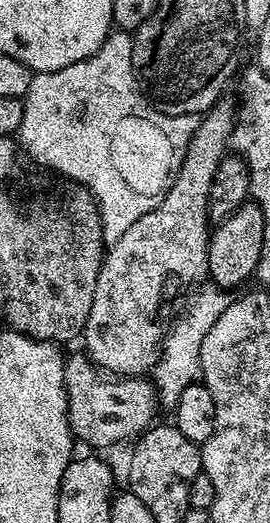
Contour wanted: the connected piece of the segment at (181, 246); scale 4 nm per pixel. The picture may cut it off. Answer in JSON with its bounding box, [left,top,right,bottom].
[82,95,237,377]

